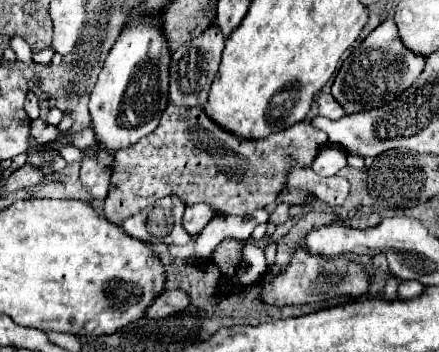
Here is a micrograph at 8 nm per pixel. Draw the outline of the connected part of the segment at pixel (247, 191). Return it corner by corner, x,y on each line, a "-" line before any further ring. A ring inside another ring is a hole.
170,104
152,134
140,138
134,146
118,150
110,194
102,212
120,226
130,214
152,206
158,198
178,196
186,206
206,202
222,214
250,214
274,202
286,186
286,174
294,166
308,168
326,144
326,132
314,128
310,120
298,122
282,134
246,142
218,128
200,108

